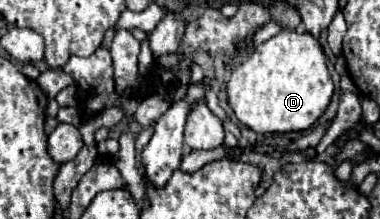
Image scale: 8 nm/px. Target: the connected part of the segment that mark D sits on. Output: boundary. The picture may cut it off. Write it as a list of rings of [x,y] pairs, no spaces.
[[[282,30],[278,36],[258,44],[252,56],[232,70],[228,80],[228,106],[234,110],[236,118],[256,134],[286,134],[308,130],[324,114],[332,92],[334,84],[320,42],[308,32],[298,34],[296,30]]]

